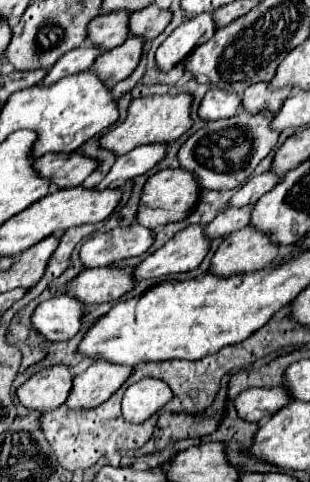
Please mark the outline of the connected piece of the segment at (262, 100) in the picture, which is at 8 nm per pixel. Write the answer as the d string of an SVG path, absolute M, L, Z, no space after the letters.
M260 82L260 84L254 84L250 86L244 94L242 94L242 106L240 110L248 112L248 114L258 114L258 112L276 112L282 102L290 96L290 88L282 88L282 90L268 90L268 84L266 82Z

